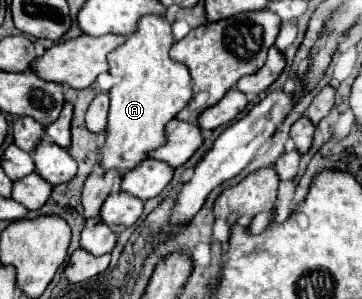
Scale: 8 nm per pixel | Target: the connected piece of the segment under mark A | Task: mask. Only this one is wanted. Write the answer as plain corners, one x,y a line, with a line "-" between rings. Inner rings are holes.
144,16
138,32
126,36
126,42
110,54
110,74
114,88
110,90
110,114
106,126
106,142
100,148
102,172
116,170
120,176
140,166
148,154
166,144
166,124
190,102
192,80
184,64
170,62
172,22
162,16

